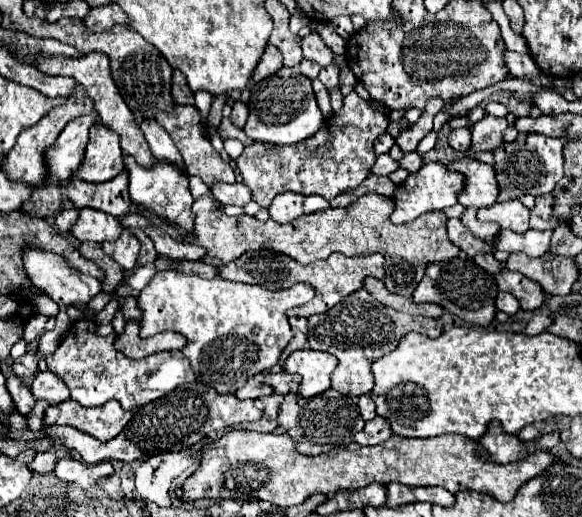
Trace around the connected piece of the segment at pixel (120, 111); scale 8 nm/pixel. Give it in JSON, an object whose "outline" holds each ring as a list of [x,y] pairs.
{"outline":[[[90,53],[90,55],[82,55],[80,59],[68,59],[68,57],[38,57],[36,61],[36,67],[42,69],[44,73],[50,73],[50,75],[68,75],[68,77],[74,77],[84,89],[86,93],[94,99],[94,109],[98,111],[100,115],[100,123],[104,127],[108,127],[110,131],[118,133],[120,135],[120,147],[122,147],[122,153],[124,155],[132,155],[136,159],[138,165],[150,169],[154,165],[154,157],[152,157],[152,151],[138,127],[138,123],[134,121],[134,115],[130,113],[128,105],[124,103],[124,99],[120,97],[112,77],[110,77],[110,67],[108,67],[108,57],[102,55],[102,53]]]}

